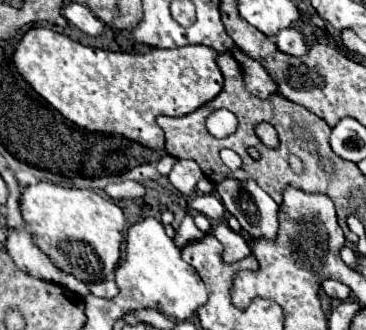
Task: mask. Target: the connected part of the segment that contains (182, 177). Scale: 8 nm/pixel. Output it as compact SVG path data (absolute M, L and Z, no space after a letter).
M179 159L175 163L175 167L169 173L169 181L171 185L181 193L181 195L191 195L195 191L197 181L203 177L199 165L191 159Z

